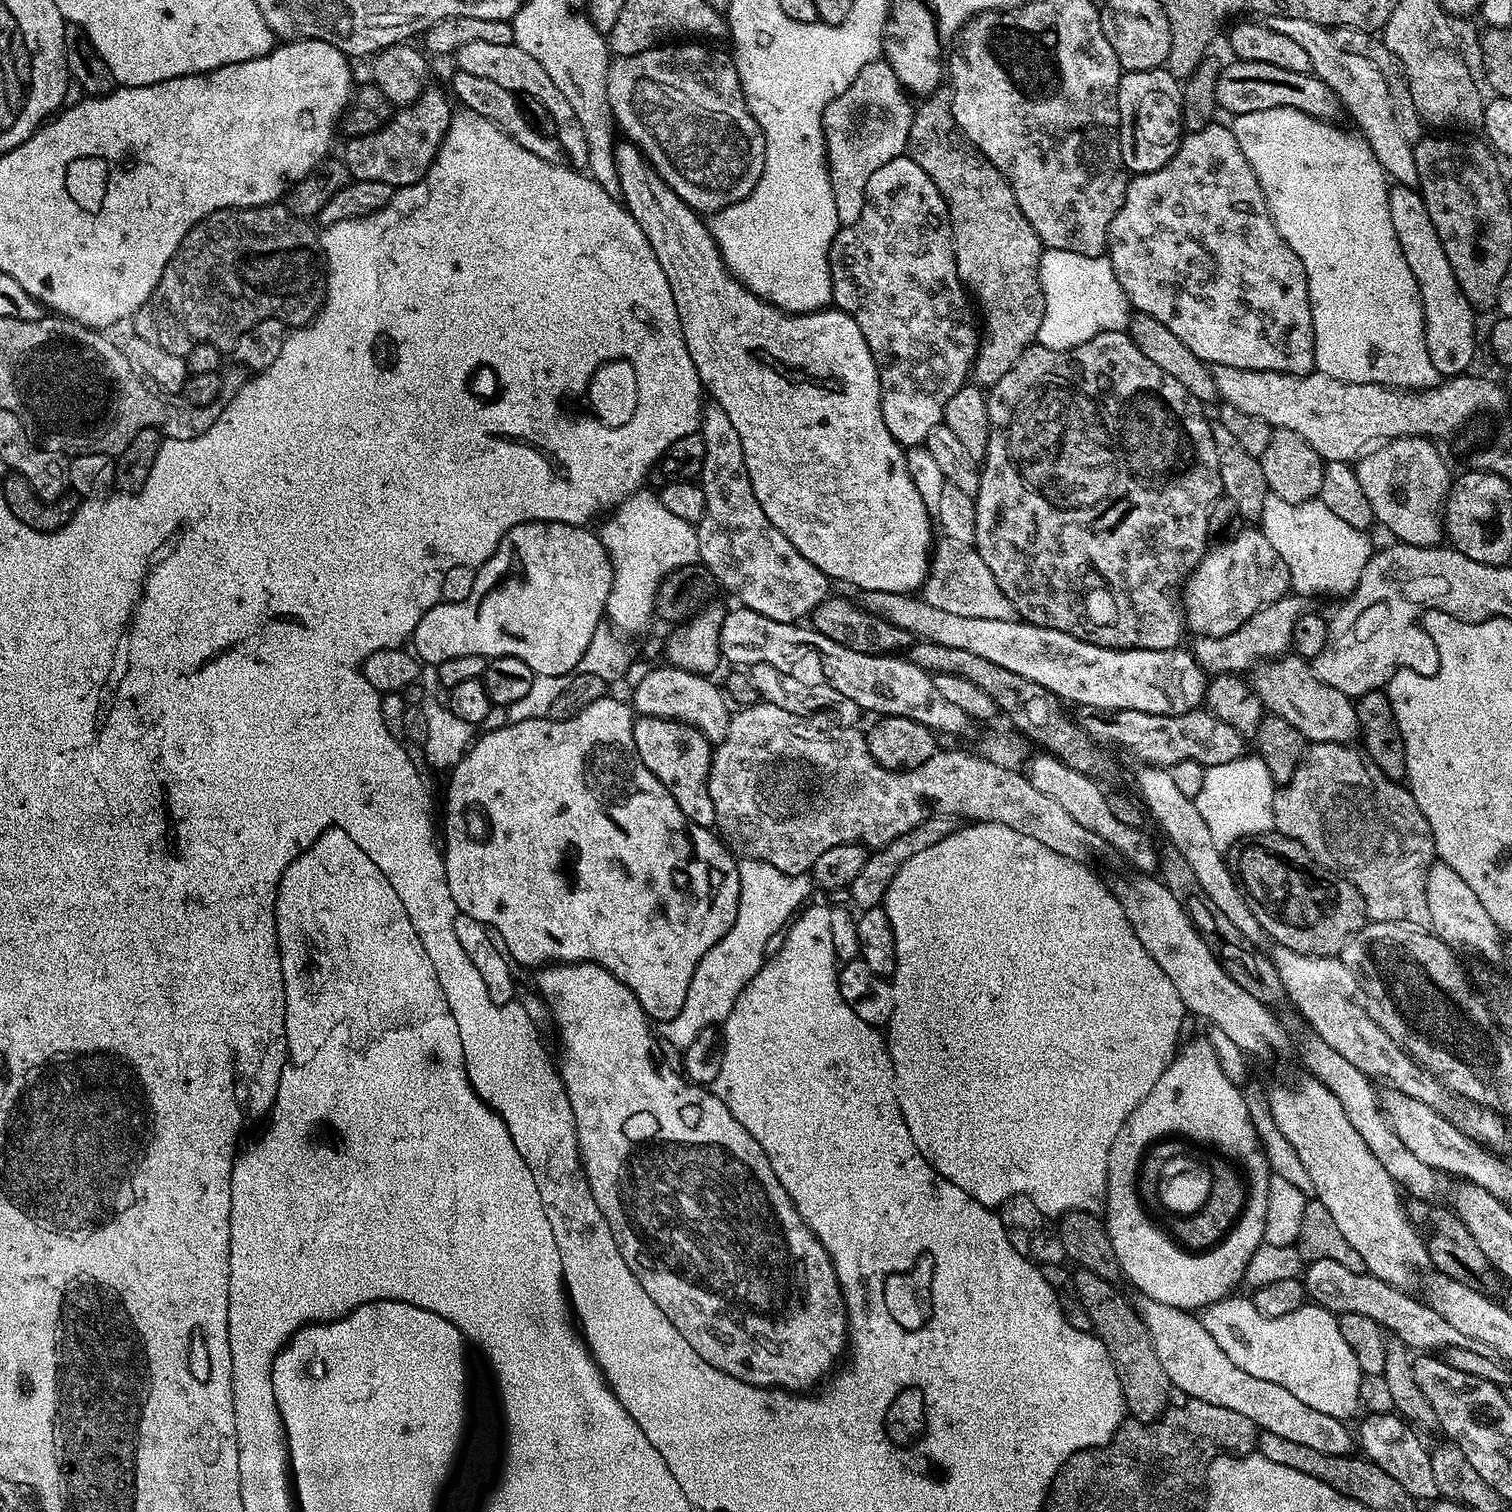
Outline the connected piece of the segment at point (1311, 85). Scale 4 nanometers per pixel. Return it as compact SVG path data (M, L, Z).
M1233 59L1225 63L1217 76L1216 103L1221 109L1229 112L1229 117L1235 118L1242 114L1254 114L1262 110L1274 110L1275 108L1293 108L1310 114L1315 120L1325 122L1335 121L1336 115L1341 115L1342 105L1334 90L1326 86L1314 74L1295 72L1294 70L1282 70L1282 66L1270 66L1270 62L1250 62L1249 60Z

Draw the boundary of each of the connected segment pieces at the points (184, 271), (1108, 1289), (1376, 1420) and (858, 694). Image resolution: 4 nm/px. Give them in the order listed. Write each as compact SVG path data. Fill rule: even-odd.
M284 202L264 204L261 208L223 208L210 214L202 222L194 225L186 234L186 238L182 238L180 248L174 254L174 258L170 258L166 270L162 270L162 278L158 278L158 286L154 286L150 298L146 298L146 302L142 302L136 315L131 317L131 331L138 338L146 338L146 342L154 342L162 346L162 350L170 350L170 354L178 354L186 358L200 343L209 342L210 345L221 350L230 350L238 342L238 338L242 338L242 334L250 330L250 326L271 316L283 320L288 326L303 326L310 323L324 304L324 291L328 288L328 278L324 251L320 245L317 229L312 229L308 224L311 223L307 219L295 216Z
M1076 1268L1074 1274L1076 1277L1070 1280L1070 1284L1072 1282L1076 1287L1074 1296L1089 1315L1091 1331L1100 1339L1102 1346L1106 1346L1110 1362L1114 1362L1127 1415L1143 1424L1152 1424L1168 1411L1168 1399L1174 1396L1174 1389L1166 1370L1162 1370L1162 1362L1158 1362L1158 1354L1154 1354L1154 1342L1150 1342L1150 1334L1142 1318L1129 1301L1127 1304L1122 1297L1112 1293L1113 1285L1109 1281L1098 1278L1098 1274L1090 1274L1090 1270L1085 1268Z
M1369 1412L1363 1417L1358 1432L1358 1448L1367 1459L1372 1460L1390 1478L1395 1478L1403 1488L1418 1502L1432 1502L1440 1496L1438 1485L1434 1482L1434 1469L1430 1467L1431 1451L1419 1440L1417 1429L1405 1422L1399 1415L1387 1412Z
M743 606L725 611L724 621L721 624L720 654L725 661L729 660L732 666L751 666L753 664L765 664L774 666L774 670L782 670L782 674L795 675L798 682L810 682L810 686L830 686L838 690L850 702L857 704L865 713L876 712L880 716L901 716L910 718L922 726L931 728L937 734L945 732L948 736L960 736L970 727L968 715L959 706L953 706L938 690L935 679L929 673L924 672L918 666L914 666L903 655L889 654L886 656L871 656L862 654L858 650L850 650L830 638L815 632L811 626L804 627L799 623L787 624L786 622L774 622L762 614ZM796 648L796 668L788 665L794 656Z

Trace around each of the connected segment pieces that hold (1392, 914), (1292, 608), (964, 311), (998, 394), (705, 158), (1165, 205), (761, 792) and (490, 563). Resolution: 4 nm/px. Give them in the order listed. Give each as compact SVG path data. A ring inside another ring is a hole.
M1338 742L1309 743L1294 776L1277 787L1272 809L1275 831L1296 840L1319 864L1351 882L1364 895L1369 921L1420 926L1428 920L1426 874L1436 856L1430 822L1418 810L1418 802L1407 787L1373 770L1359 747Z
M1289 594L1286 596L1283 596L1281 600L1274 601L1273 604L1268 604L1266 607L1264 607L1262 610L1258 610L1258 614L1254 614L1250 619L1248 619L1246 622L1242 622L1242 626L1238 626L1238 630L1234 630L1230 634L1222 634L1221 636L1202 636L1199 637L1195 642L1196 645L1191 645L1190 651L1193 656L1196 657L1196 660L1198 663L1200 663L1200 667L1204 669L1205 673L1208 674L1244 674L1249 671L1253 666L1261 663L1261 662L1267 662L1273 658L1279 658L1285 653L1289 651L1292 647L1292 635L1294 634L1294 622L1298 622L1298 618L1300 615L1302 615L1303 612L1306 611L1306 600L1305 597L1299 595L1299 594Z
M905 154L886 162L886 166L881 166L879 170L874 170L870 182L866 182L866 198L862 206L862 214L858 222L845 224L836 233L828 251L828 265L832 279L832 304L841 312L850 314L854 322L858 322L858 330L862 330L862 338L866 338L866 346L870 346L870 354L876 363L880 383L880 405L882 418L886 422L886 430L890 430L894 442L898 442L905 450L921 447L924 439L930 434L930 430L934 430L934 426L938 426L943 421L946 402L950 402L950 398L954 398L954 394L958 394L958 390L969 383L972 363L976 361L976 349L980 347L981 333L978 331L978 320L974 315L969 293L958 274L956 255L952 245L952 223L948 221L948 207L938 186L934 186L930 174L926 174L926 170L918 166L918 162L914 162Z
M1099 332L1090 342L1070 350L1055 352L1033 346L998 382L991 385L988 398L988 455L980 468L980 489L976 491L975 550L990 566L994 582L1002 586L1002 594L1010 598L1019 619L1050 630L1062 630L1079 640L1103 648L1137 648L1138 650L1166 650L1177 647L1186 636L1186 625L1181 601L1178 599L1178 581L1187 577L1198 566L1210 547L1208 519L1210 506L1223 493L1220 455L1214 446L1212 424L1204 417L1205 405L1173 378L1150 362L1142 350L1123 332Z
M672 42L667 46L651 48L642 54L616 56L608 65L608 111L615 127L619 131L621 128L628 135L625 137L639 148L649 164L651 164L653 170L663 178L666 186L670 186L670 190L674 190L674 194L678 194L678 198L685 200L695 212L715 214L721 212L726 206L730 206L734 202L742 202L752 193L758 178L764 172L766 142L764 141L763 130L760 129L758 122L752 117L750 110L746 106L746 98L744 97L741 80L738 78L733 57L727 51L724 53L716 48L708 48L700 44L703 43Z
M1211 122L1206 127L1197 132L1189 131L1187 135L1181 139L1178 150L1174 154L1174 158L1170 158L1170 162L1166 162L1166 166L1162 166L1153 172L1141 172L1133 175L1128 182L1126 190L1126 198L1122 202L1122 206L1118 210L1118 214L1114 214L1114 222L1110 222L1110 230L1108 231L1108 246L1106 255L1112 261L1114 266L1114 274L1118 278L1118 282L1122 286L1122 290L1126 294L1129 305L1137 313L1149 316L1150 318L1158 318L1158 322L1162 322L1162 326L1166 326L1166 330L1171 330L1174 335L1189 348L1194 354L1198 354L1198 358L1203 360L1209 366L1238 366L1238 370L1262 370L1263 372L1289 372L1291 376L1306 376L1309 372L1316 368L1316 355L1314 354L1314 322L1312 321L1312 311L1310 310L1310 294L1308 293L1308 283L1306 282L1306 270L1302 266L1302 258L1298 258L1298 254L1294 254L1294 250L1290 250L1290 246L1282 238L1282 234L1278 234L1278 230L1272 221L1270 210L1266 206L1266 198L1262 194L1262 186L1258 182L1258 178L1254 174L1254 170L1250 166L1250 162L1246 162L1246 154L1242 154L1242 146L1238 146L1238 138L1234 138L1231 127L1227 123L1218 124L1219 122Z
M761 702L731 713L726 738L715 745L708 789L714 802L715 831L730 851L745 860L770 862L782 874L811 873L814 862L830 846L863 844L869 850L885 848L894 838L902 838L930 815L954 816L964 822L1010 826L1034 842L1042 842L1066 858L1085 859L1087 852L1105 847L1098 834L1090 834L1054 798L1042 794L1023 771L1003 769L979 754L937 750L922 766L895 772L883 768L868 749L868 737L856 726L819 728L811 719L796 716L778 706Z
M541 520L511 528L498 542L492 557L475 569L473 590L464 602L441 602L424 614L412 631L411 651L428 666L446 662L446 658L458 658L458 654L482 654L489 658L522 658L537 676L575 673L595 628L605 619L604 607L614 575L599 535L588 530L578 524Z

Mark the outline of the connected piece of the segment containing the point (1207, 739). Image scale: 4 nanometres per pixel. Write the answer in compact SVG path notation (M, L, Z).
M1203 707L1192 709L1186 714L1163 716L1162 714L1146 714L1138 710L1122 710L1111 714L1092 714L1089 720L1083 721L1083 726L1093 740L1101 745L1117 744L1125 748L1130 755L1144 766L1171 769L1178 762L1193 760L1204 765L1222 766L1222 762L1234 762L1245 755L1246 737L1238 734L1234 726L1226 726L1222 718L1205 710Z

